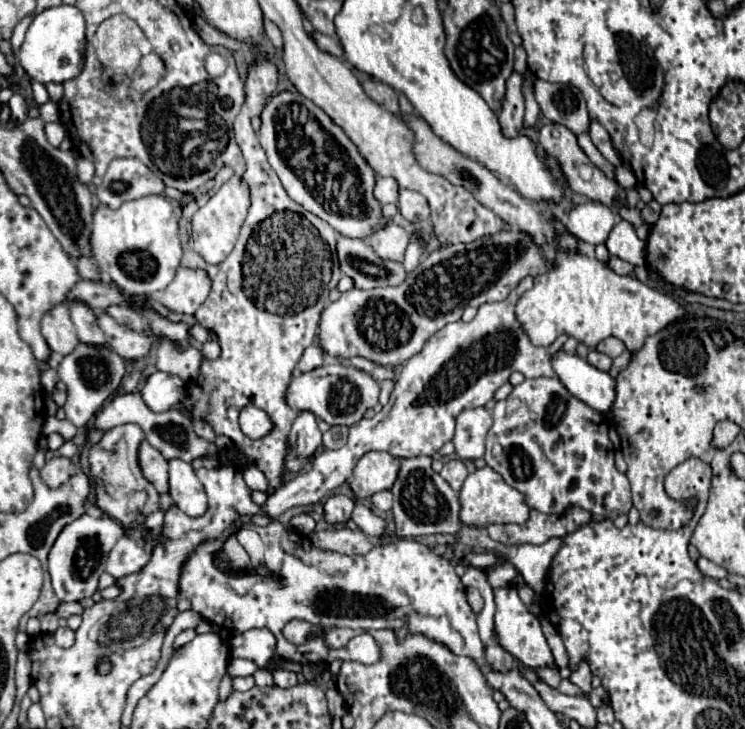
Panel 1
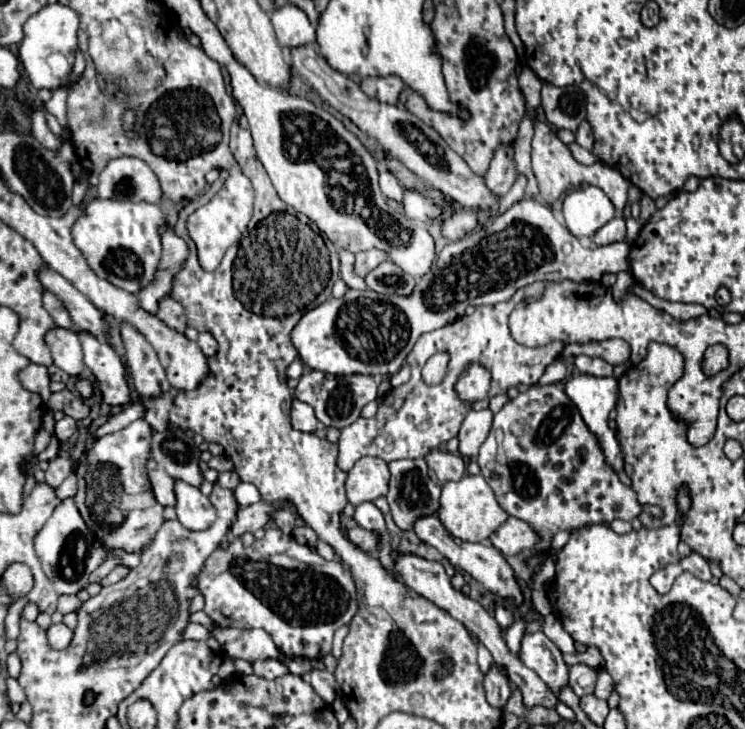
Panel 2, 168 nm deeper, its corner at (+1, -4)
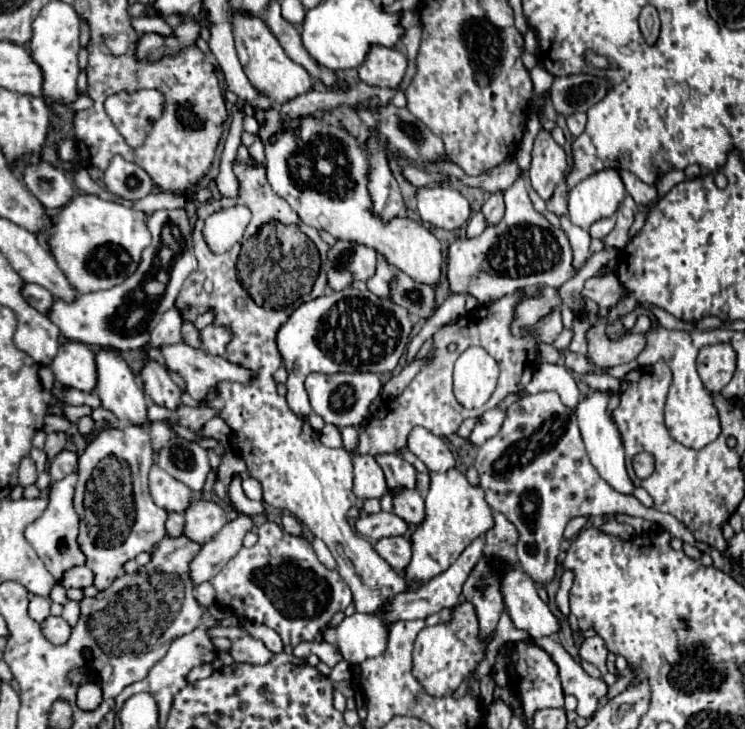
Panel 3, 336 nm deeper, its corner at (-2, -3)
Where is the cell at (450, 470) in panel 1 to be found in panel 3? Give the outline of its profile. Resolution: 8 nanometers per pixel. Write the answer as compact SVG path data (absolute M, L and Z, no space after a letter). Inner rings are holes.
M414 428L410 432L408 450L416 454L430 472L446 472L456 466L456 458L448 444L442 438L430 434L426 428Z

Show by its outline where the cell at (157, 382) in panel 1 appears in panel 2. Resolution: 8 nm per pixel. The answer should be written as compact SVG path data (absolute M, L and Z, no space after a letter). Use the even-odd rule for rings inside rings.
M171 389L167 391L167 395L161 395L159 399L141 399L147 407L147 415L145 421L151 425L153 431L165 431L169 425L169 411L173 405L177 391Z

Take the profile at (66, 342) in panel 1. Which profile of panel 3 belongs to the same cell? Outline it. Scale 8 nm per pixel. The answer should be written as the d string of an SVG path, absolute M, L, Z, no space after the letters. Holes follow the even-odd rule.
M64 340L50 366L56 380L68 388L92 392L96 386L94 350L82 342Z

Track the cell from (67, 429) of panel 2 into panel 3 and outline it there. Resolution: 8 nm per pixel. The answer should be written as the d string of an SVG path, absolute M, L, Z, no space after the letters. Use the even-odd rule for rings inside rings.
M52 432L52 434L48 434L48 440L46 440L46 446L44 446L44 452L48 454L48 458L52 460L58 452L62 452L64 450L64 446L66 446L66 432Z

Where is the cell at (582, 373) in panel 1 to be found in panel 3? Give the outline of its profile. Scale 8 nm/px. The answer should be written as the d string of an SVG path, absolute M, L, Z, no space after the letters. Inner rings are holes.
M590 390L576 406L576 416L578 416L578 424L580 424L580 432L590 456L590 462L596 466L596 470L600 472L600 476L618 492L624 494L632 494L634 484L626 474L626 466L624 466L624 446L622 446L622 438L618 432L618 426L614 424L614 420L608 414L608 402L614 396L614 392L602 392L602 390Z

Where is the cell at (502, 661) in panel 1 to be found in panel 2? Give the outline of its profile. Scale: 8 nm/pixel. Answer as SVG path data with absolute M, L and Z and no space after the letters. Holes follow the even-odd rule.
M493 665L491 671L485 675L485 695L489 705L497 709L503 709L511 697L511 683L499 673L497 665Z

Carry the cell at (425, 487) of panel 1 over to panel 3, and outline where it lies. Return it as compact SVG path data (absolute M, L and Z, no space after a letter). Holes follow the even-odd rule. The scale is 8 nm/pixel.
M382 454L382 456L376 456L376 460L386 474L386 482L388 482L390 492L398 492L404 488L416 490L418 472L410 462L406 462L400 456L394 456L394 454Z

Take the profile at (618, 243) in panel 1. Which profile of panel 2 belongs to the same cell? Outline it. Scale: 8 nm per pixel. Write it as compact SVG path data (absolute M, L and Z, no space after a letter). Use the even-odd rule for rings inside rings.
M615 215L609 223L597 229L593 235L595 245L607 245L607 243L623 241L623 239L625 239L625 219L621 215Z

